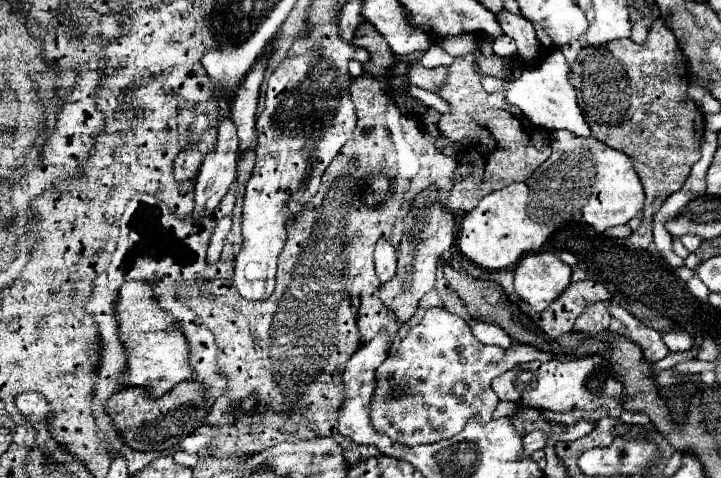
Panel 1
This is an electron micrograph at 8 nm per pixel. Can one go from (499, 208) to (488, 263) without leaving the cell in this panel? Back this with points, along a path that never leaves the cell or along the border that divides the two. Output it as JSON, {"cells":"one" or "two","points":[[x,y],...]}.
{"cells":"one","points":[[499,221]]}

